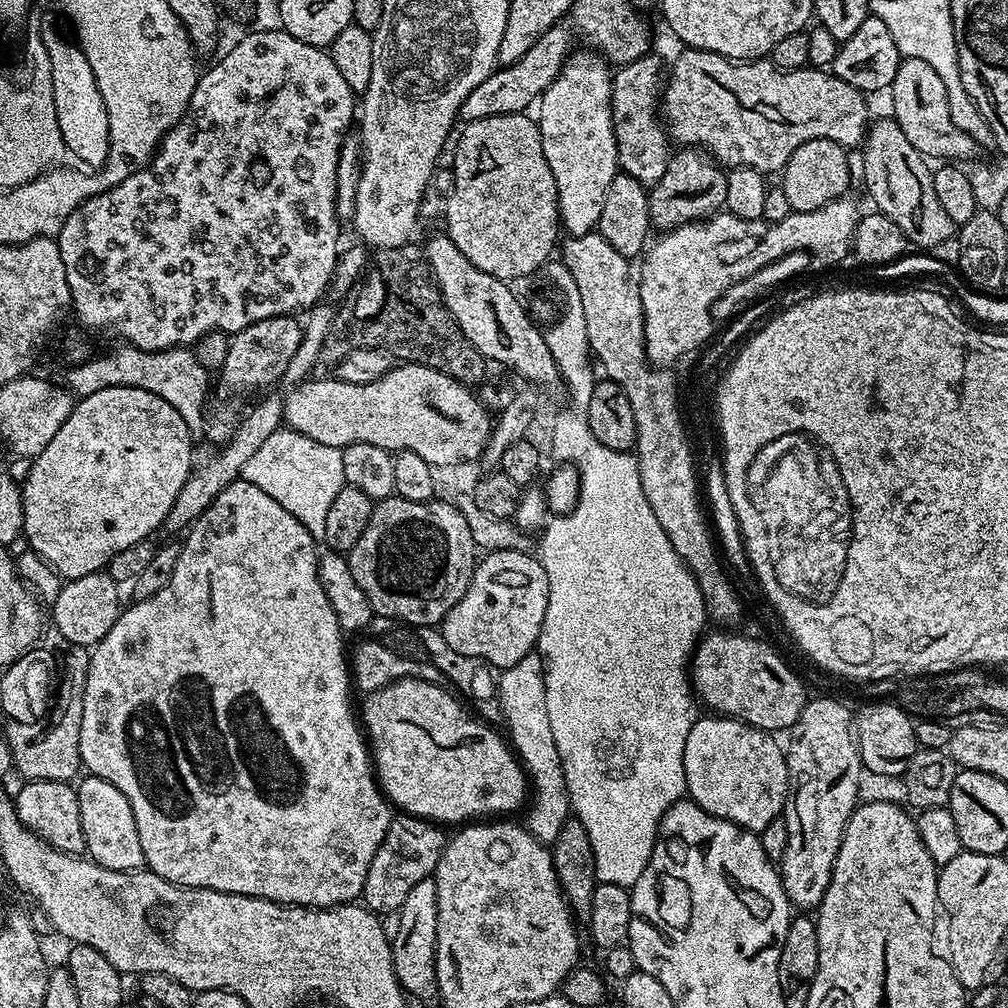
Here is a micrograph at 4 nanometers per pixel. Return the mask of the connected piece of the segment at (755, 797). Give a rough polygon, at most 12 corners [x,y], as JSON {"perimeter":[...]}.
{"perimeter":[[730,716],[686,738],[687,795],[759,834],[789,803],[775,735]]}

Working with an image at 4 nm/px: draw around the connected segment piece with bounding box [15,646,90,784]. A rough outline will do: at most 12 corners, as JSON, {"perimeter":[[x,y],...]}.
{"perimeter":[[87,647],[65,658],[64,716],[20,756],[24,778],[69,783],[82,772],[78,738]]}

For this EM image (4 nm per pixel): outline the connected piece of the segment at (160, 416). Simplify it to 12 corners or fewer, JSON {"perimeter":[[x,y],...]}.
{"perimeter":[[156,394],[77,399],[22,481],[64,582],[165,523],[194,469]]}

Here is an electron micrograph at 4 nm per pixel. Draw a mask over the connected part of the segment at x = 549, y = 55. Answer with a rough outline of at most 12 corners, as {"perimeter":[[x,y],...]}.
{"perimeter":[[546,30],[462,102],[464,122],[524,112],[558,78],[572,32]]}

